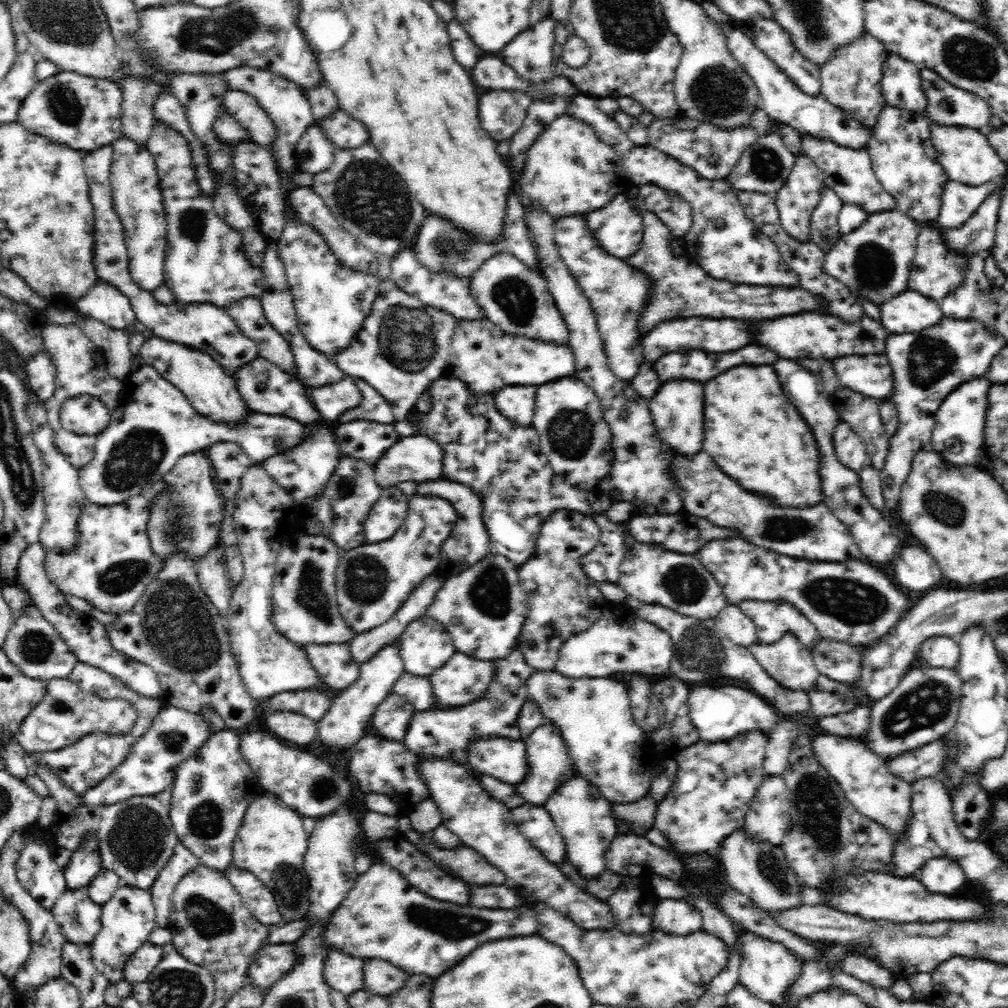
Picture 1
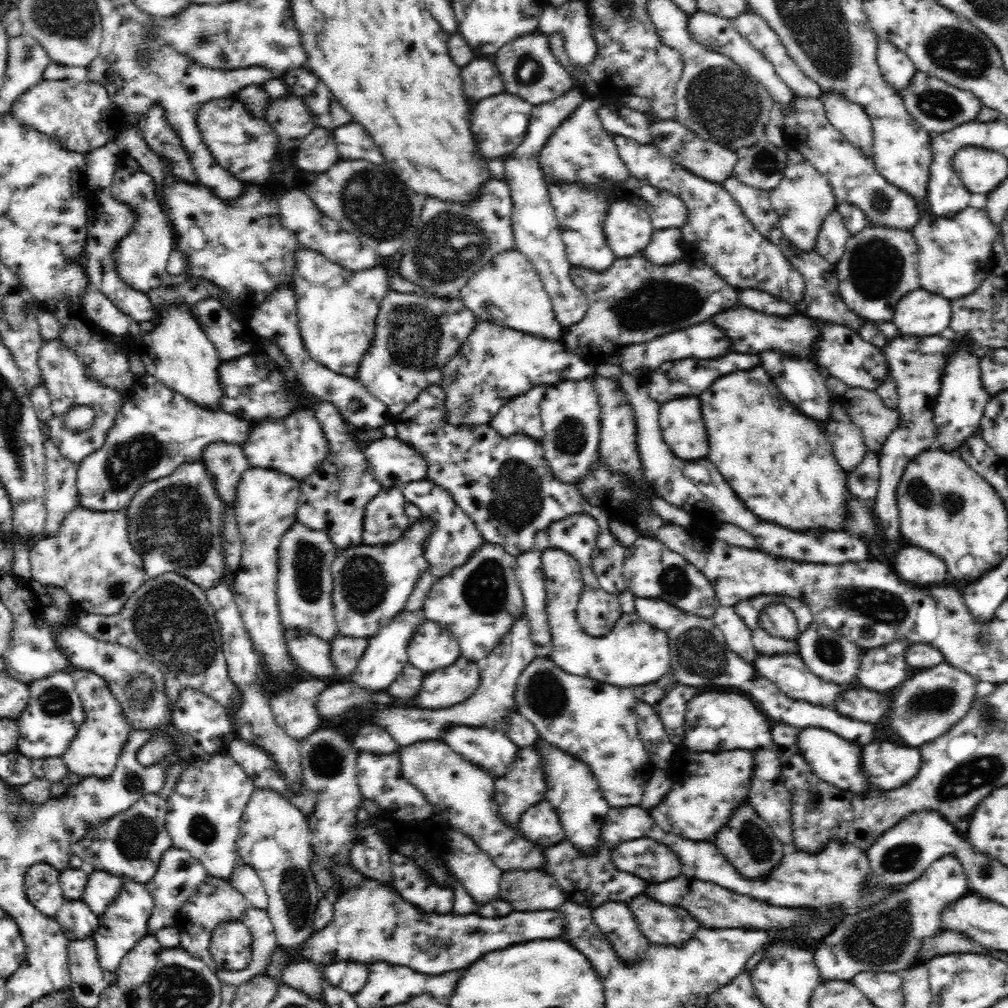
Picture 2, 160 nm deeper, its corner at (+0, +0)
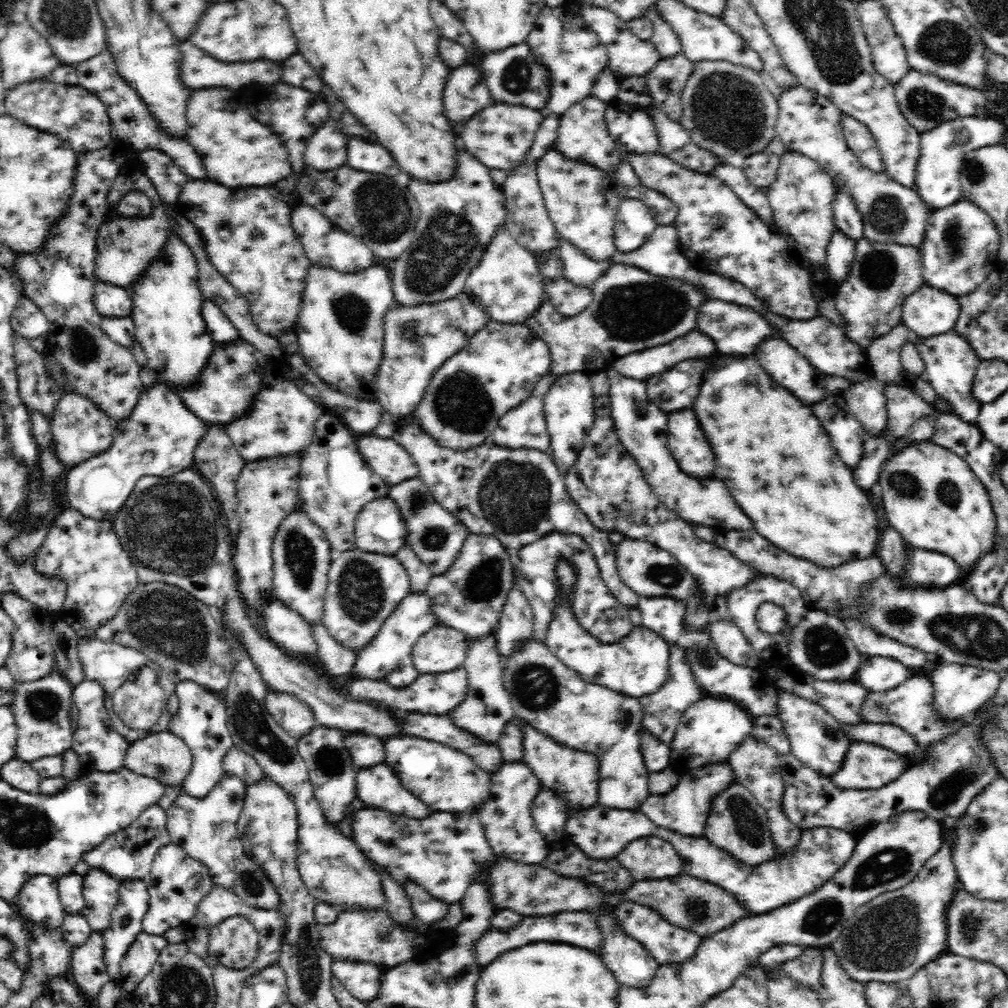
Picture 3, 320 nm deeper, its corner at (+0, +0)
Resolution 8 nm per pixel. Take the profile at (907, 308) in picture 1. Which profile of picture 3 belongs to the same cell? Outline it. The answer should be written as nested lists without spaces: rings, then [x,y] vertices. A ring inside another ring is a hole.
[[[925,284],[906,298],[902,306],[902,323],[917,337],[936,336],[953,332],[960,312],[958,298]]]

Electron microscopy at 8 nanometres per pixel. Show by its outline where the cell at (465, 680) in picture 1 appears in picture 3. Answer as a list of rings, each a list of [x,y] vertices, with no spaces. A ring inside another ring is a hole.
[[[463,668],[442,674],[422,674],[408,687],[397,688],[382,680],[358,679],[348,686],[348,698],[354,701],[375,700],[402,712],[424,715],[446,715],[464,700],[468,687],[467,673]]]

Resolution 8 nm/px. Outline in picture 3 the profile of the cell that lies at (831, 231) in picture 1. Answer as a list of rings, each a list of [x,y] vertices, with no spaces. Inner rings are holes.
[[[834,232],[828,244],[825,266],[838,286],[846,282],[851,262],[855,260],[855,250],[856,240],[847,238],[842,232]]]

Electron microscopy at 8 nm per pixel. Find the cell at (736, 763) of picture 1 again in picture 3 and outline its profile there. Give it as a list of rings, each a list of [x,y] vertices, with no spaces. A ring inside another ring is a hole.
[[[727,761],[691,769],[685,775],[686,779],[682,780],[671,792],[662,795],[662,798],[660,796],[654,798],[654,794],[650,793],[638,810],[662,828],[670,828],[670,830],[686,836],[702,837],[708,814],[710,814],[710,800],[733,784],[736,776]]]

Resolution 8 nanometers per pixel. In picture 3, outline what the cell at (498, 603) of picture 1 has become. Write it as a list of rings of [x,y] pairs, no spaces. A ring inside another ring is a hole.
[[[469,533],[460,554],[444,574],[433,575],[427,586],[431,608],[440,624],[466,635],[468,642],[488,634],[500,620],[502,606],[514,582],[512,562],[507,548],[496,538]]]

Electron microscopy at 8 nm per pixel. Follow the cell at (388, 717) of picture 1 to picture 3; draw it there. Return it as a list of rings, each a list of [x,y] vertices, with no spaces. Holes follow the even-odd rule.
[[[353,733],[345,738],[354,768],[368,768],[384,763],[384,747],[376,735]]]

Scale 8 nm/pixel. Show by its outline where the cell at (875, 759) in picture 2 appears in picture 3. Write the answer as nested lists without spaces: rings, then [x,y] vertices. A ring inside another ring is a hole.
[[[852,740],[842,766],[828,777],[839,790],[880,789],[897,780],[911,765],[894,751],[870,742]]]

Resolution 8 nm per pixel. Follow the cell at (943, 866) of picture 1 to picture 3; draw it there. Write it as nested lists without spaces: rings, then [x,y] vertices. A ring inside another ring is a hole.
[[[943,841],[941,849],[925,862],[920,872],[906,886],[879,894],[860,906],[843,926],[840,936],[827,947],[838,955],[842,968],[858,982],[907,983],[929,962],[947,953],[946,906],[959,887],[958,875],[950,857],[950,845]]]

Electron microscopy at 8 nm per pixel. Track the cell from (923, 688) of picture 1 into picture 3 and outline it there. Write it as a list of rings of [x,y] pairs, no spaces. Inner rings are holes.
[[[937,664],[930,674],[930,681],[934,685],[933,701],[938,707],[938,715],[942,715],[946,721],[956,721],[966,716],[973,716],[993,698],[1002,684],[1002,678],[1004,678],[1003,672],[990,671],[982,666]]]

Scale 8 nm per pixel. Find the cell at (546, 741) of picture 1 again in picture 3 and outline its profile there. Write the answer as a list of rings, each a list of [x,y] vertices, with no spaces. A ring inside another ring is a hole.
[[[522,761],[503,762],[492,774],[490,795],[482,802],[476,815],[497,857],[533,865],[541,863],[551,853],[555,845],[535,827],[531,815],[534,798],[541,786],[532,769]]]

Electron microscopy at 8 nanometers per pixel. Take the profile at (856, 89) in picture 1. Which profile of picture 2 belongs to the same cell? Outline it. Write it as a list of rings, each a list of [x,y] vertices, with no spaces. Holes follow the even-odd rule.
[[[836,93],[824,96],[823,103],[828,120],[844,135],[846,141],[871,158],[873,128],[864,109]]]

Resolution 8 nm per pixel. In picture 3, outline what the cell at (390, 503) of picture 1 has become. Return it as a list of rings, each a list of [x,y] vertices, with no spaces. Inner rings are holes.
[[[390,497],[372,499],[357,514],[355,545],[364,552],[395,555],[406,536],[404,519]]]

